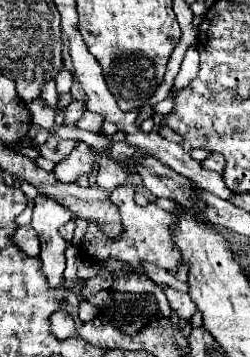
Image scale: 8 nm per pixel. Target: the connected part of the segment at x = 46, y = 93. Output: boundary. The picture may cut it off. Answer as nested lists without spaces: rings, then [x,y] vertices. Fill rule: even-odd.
[[[51,80],[51,82],[47,82],[45,86],[43,86],[43,94],[41,94],[41,98],[45,100],[45,104],[55,112],[55,114],[59,114],[61,110],[59,110],[59,94],[57,94],[57,90],[55,90],[55,82]]]

